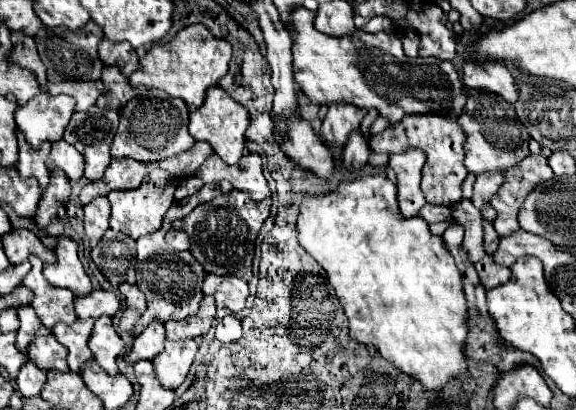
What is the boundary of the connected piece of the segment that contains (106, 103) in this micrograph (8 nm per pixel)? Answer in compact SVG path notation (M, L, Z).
M105 67L101 81L105 85L105 93L97 101L99 107L121 109L135 95L135 89L129 85L129 79L123 77L115 67Z

